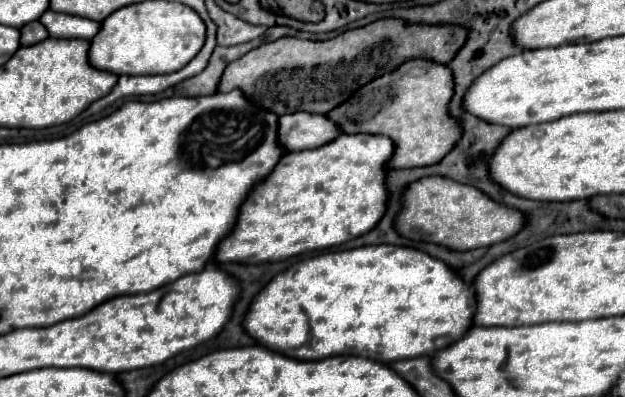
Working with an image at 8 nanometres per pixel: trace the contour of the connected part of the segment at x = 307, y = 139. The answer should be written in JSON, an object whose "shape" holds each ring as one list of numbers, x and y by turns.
{"shape":[[295,112,295,114,279,116,277,140,281,148,285,148,287,152,297,152,297,150,329,144,339,134,341,134,339,128,335,128,335,124,321,114]]}

